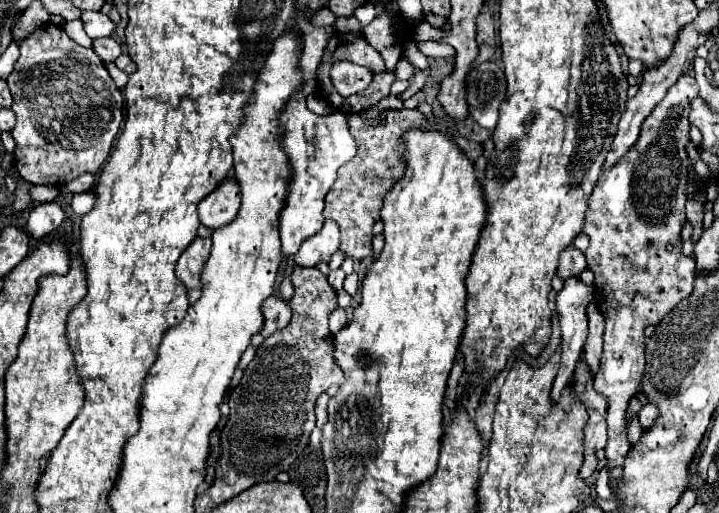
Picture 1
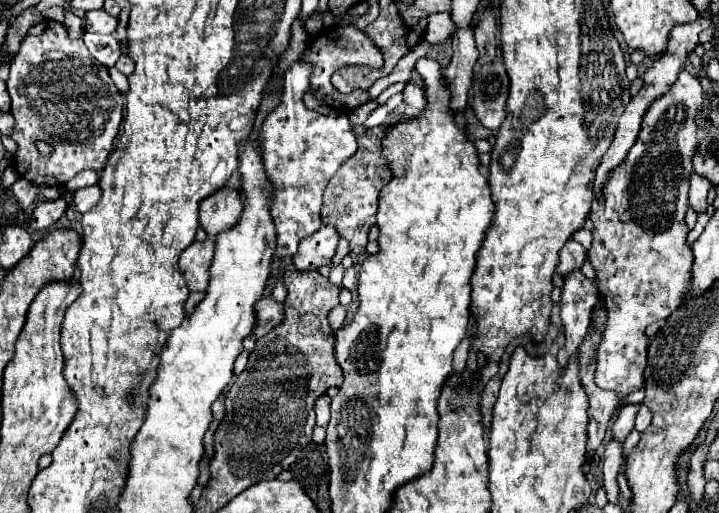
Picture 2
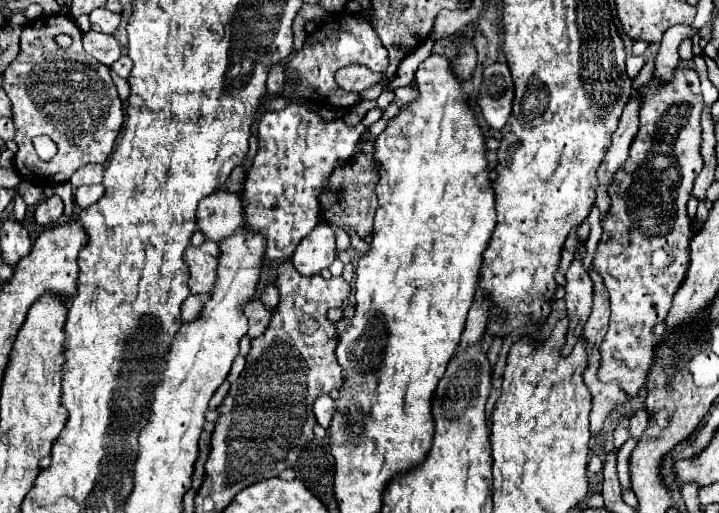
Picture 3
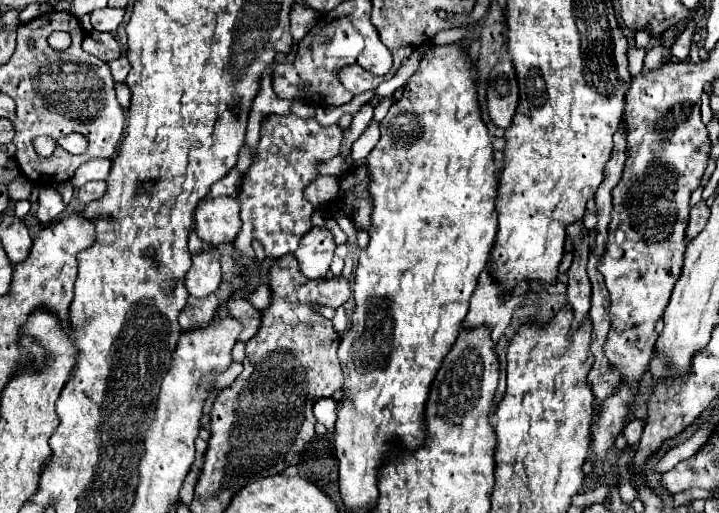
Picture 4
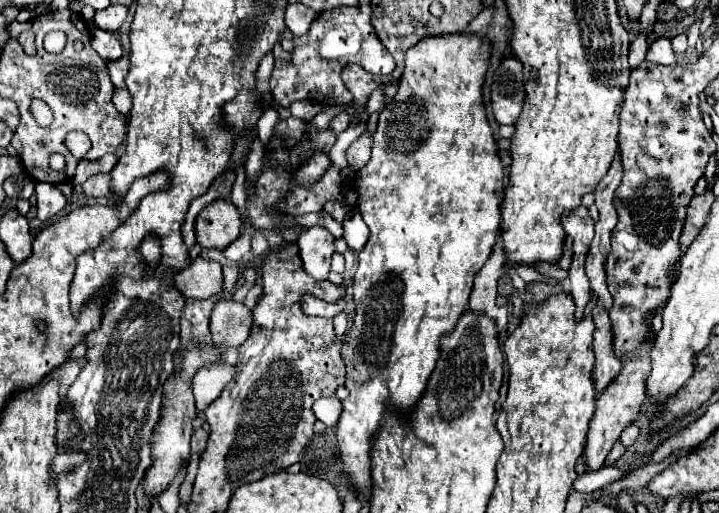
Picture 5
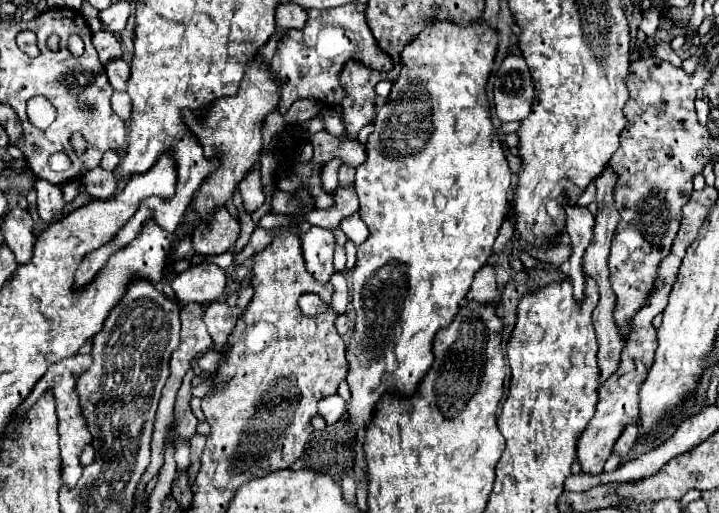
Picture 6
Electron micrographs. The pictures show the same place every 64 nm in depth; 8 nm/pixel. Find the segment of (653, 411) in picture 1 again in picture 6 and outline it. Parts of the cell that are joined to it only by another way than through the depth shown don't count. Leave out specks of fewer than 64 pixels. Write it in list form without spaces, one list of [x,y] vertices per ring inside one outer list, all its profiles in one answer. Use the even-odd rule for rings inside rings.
[[[628,426],[614,444],[614,450],[620,454],[620,458],[626,458],[626,454],[632,450],[636,440],[638,440],[638,426]]]

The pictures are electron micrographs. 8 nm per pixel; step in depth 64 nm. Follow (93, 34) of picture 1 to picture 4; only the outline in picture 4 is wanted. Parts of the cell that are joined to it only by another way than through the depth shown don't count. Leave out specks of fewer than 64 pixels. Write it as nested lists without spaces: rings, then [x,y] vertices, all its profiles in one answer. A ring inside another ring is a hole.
[[[104,8],[104,10],[96,10],[90,14],[92,18],[92,28],[98,32],[110,32],[114,34],[116,28],[120,26],[124,16],[124,10],[120,8]]]

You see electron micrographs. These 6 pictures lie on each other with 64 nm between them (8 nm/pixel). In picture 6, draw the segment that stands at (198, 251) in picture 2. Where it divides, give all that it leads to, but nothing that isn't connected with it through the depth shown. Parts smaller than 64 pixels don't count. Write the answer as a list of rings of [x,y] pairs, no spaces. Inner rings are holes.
[[[196,264],[172,280],[176,298],[182,304],[216,302],[226,286],[226,274],[216,264]]]

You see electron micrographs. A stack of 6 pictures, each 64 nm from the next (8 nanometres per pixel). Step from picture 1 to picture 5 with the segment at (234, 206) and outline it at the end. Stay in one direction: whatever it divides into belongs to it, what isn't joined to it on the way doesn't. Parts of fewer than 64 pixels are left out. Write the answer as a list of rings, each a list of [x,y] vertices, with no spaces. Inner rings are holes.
[[[214,200],[196,216],[196,242],[204,248],[224,250],[240,236],[242,224],[242,216],[232,202]]]

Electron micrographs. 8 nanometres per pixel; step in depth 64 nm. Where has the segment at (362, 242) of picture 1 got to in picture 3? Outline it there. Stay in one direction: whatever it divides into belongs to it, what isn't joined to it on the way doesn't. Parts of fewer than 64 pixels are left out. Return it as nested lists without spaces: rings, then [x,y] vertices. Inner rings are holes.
[[[364,142],[360,152],[354,158],[350,158],[346,164],[338,166],[328,180],[330,192],[324,192],[320,198],[322,218],[330,226],[338,226],[348,234],[356,232],[360,238],[366,238],[368,234],[372,234],[372,222],[374,222],[375,212],[378,209],[374,188],[380,180],[380,174],[378,174],[378,166],[374,162],[374,148],[376,148],[374,142]]]

